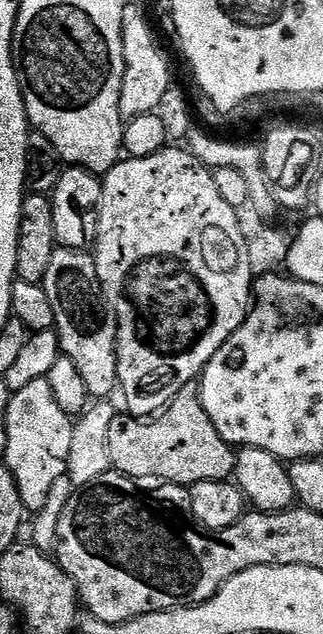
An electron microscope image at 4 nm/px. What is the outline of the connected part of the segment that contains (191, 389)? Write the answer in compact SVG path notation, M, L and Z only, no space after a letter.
M196 382L188 383L168 407L148 421L131 421L128 414L117 413L110 423L106 443L112 470L134 481L157 479L153 481L190 488L199 481L232 480L237 469L234 448L219 437L219 429L215 429L211 417L207 417Z

